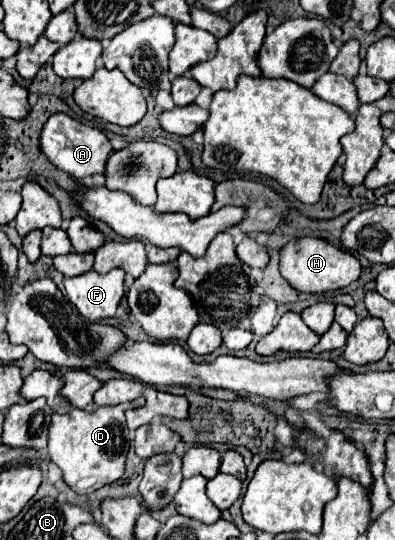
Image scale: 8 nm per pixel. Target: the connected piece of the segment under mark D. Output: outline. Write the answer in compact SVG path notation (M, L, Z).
M144 397L131 403L98 407L88 413L72 407L66 415L52 415L50 431L48 431L48 455L62 469L64 481L72 487L72 491L80 495L88 495L108 483L114 483L124 473L126 453L132 443L130 429L126 427L124 411L144 405Z

